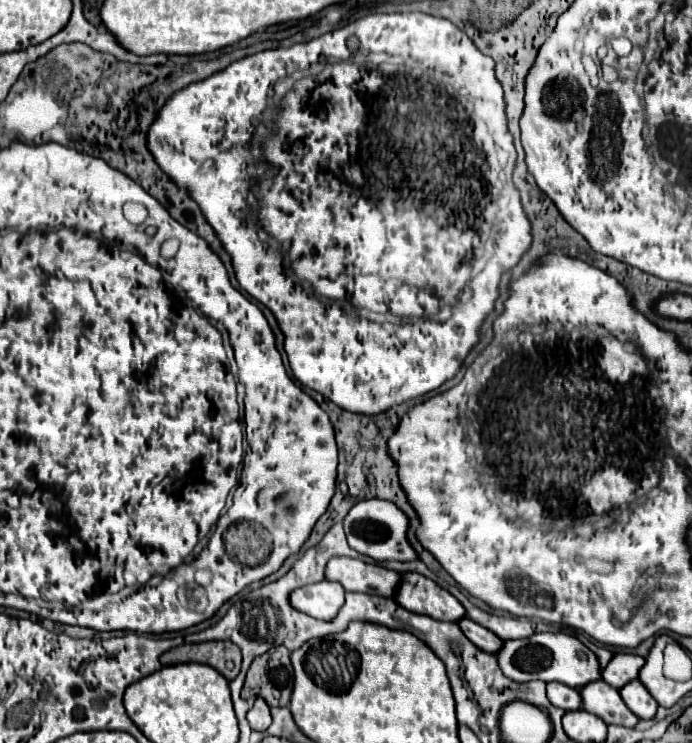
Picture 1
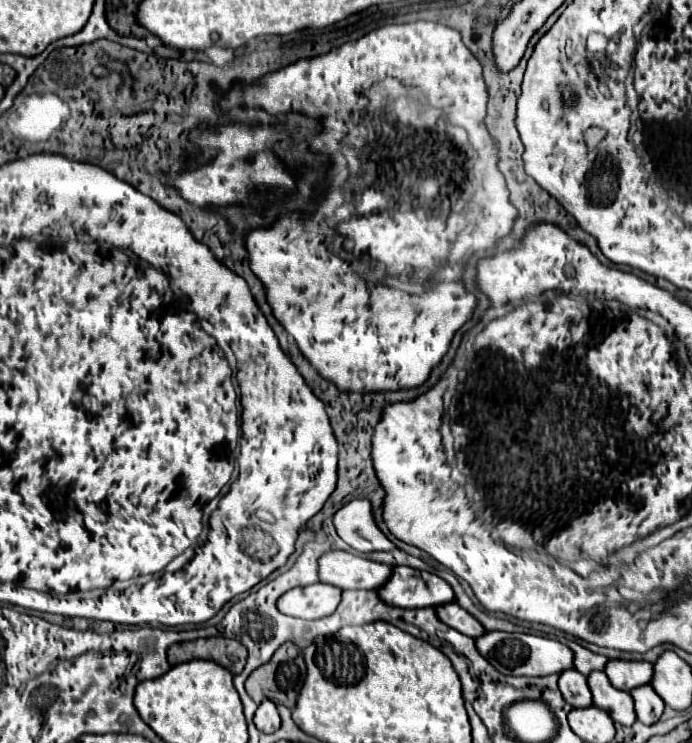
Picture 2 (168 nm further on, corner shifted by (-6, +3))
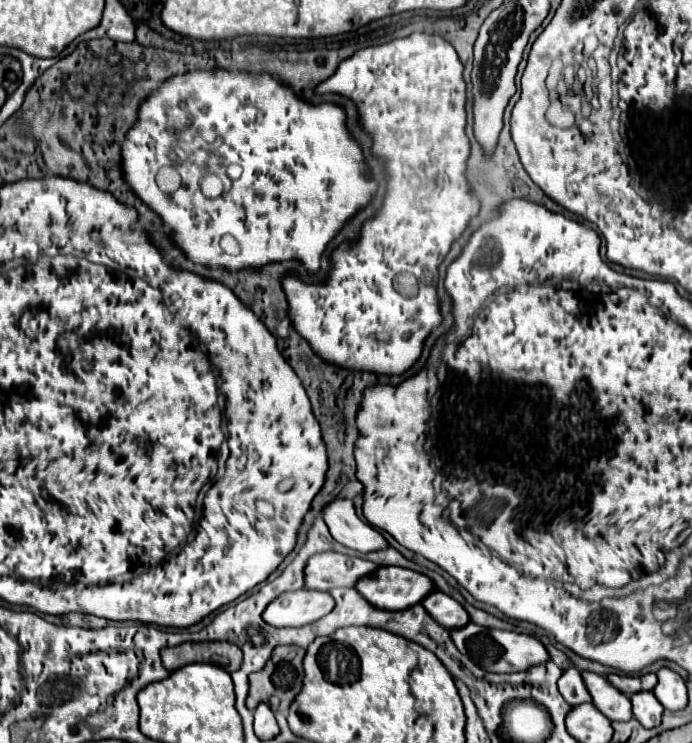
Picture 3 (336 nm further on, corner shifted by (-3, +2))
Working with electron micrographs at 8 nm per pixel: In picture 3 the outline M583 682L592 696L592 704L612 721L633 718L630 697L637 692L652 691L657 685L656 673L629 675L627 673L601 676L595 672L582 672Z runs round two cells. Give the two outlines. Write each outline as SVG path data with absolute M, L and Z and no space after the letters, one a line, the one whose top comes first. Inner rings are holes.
M582 672L583 682L592 696L592 704L612 721L626 721L633 718L630 697L614 688L606 676L595 672Z
M627 673L608 674L608 682L614 688L626 694L627 697L637 692L652 691L657 685L658 676L656 673L644 673L629 675Z

